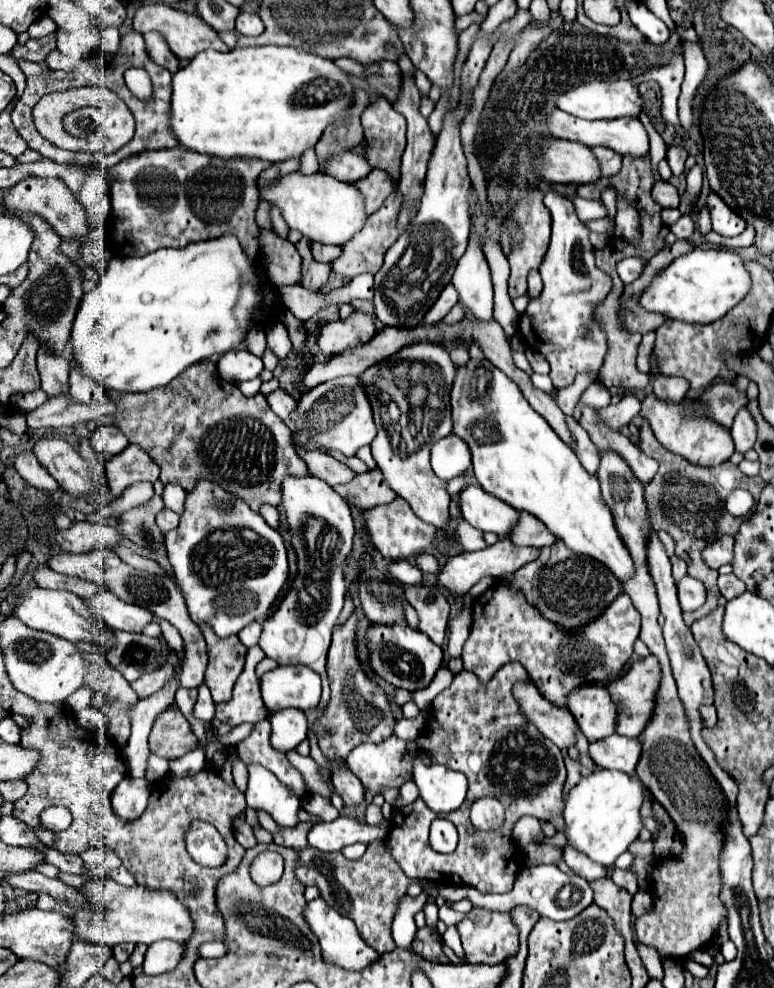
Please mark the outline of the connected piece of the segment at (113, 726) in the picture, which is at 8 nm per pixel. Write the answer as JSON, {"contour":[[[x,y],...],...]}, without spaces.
{"contour":[[[108,669],[108,683],[96,681],[98,691],[104,693],[104,702],[101,711],[108,717],[108,735],[114,738],[118,745],[124,745],[131,734],[131,722],[128,711],[132,705],[138,703],[138,695],[132,691],[128,681],[116,671]]]}

